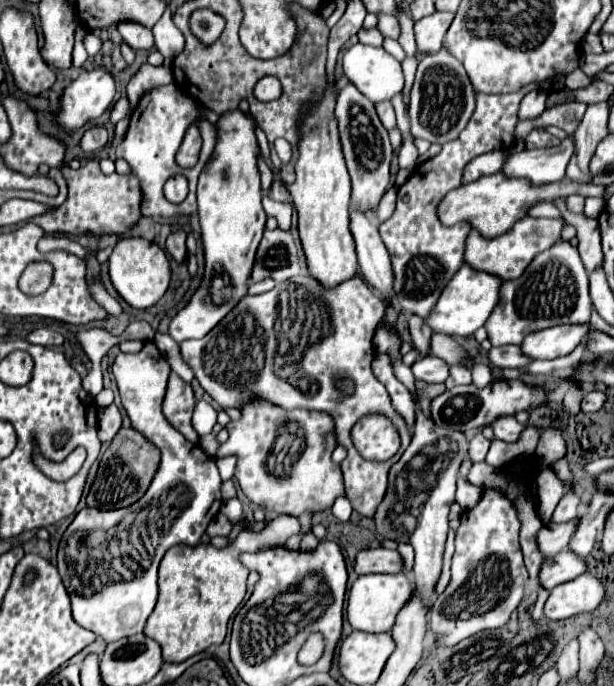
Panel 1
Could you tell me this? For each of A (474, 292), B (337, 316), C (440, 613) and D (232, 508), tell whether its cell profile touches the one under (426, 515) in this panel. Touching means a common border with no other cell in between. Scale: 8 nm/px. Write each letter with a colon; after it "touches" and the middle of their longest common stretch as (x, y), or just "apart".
A: apart
B: touches (389, 472)
C: touches (433, 603)
D: apart

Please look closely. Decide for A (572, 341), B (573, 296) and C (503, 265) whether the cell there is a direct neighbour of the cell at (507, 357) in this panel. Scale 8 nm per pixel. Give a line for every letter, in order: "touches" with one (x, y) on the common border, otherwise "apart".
A: touches (525, 353)
B: touches (506, 345)
C: apart

